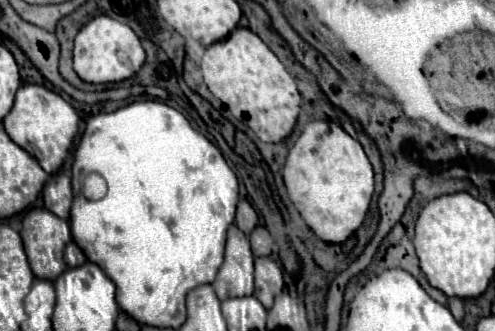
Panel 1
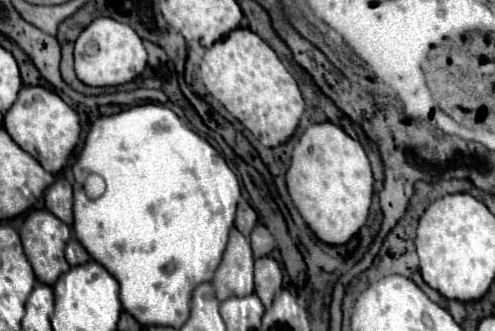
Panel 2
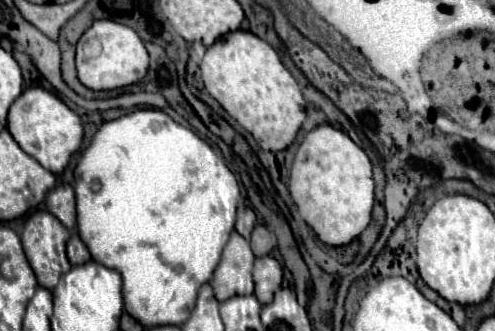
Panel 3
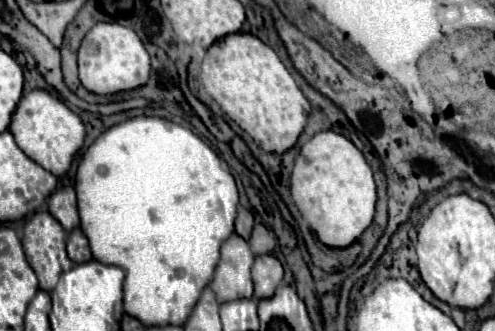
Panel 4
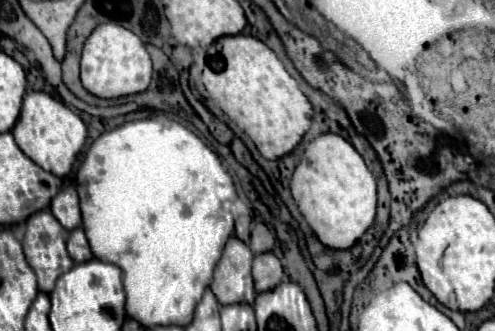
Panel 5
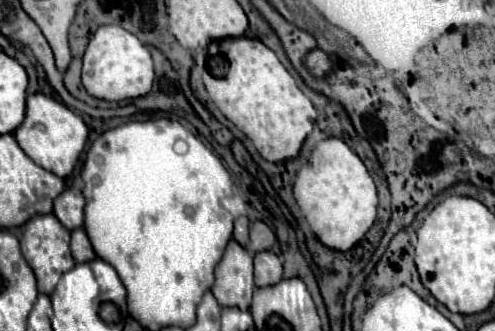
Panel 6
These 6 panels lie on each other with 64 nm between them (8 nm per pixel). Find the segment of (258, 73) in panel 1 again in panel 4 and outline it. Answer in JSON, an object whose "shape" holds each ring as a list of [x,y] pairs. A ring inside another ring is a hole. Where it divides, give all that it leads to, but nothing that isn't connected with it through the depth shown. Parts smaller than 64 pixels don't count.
{"shape":[[[242,28],[208,48],[202,62],[202,84],[220,108],[248,132],[264,152],[284,154],[290,150],[308,122],[310,102],[284,68],[278,54]]]}

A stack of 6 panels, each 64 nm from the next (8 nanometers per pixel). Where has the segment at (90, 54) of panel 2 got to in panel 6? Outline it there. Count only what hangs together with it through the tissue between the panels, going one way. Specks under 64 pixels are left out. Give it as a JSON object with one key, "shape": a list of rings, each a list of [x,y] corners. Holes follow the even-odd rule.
{"shape":[[[100,26],[92,40],[88,42],[84,54],[84,70],[82,70],[82,84],[84,88],[102,100],[126,100],[126,98],[140,98],[152,90],[154,82],[154,66],[148,48],[128,30],[120,26]]]}

